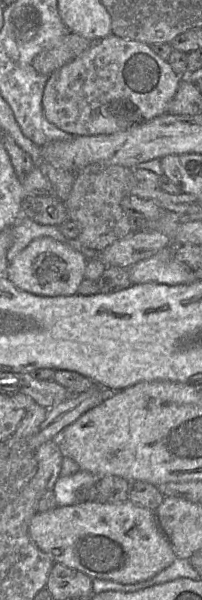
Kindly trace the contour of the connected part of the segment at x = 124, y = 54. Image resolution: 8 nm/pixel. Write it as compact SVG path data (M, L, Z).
M109 35L49 76L42 107L47 120L72 136L109 135L124 131L167 112L181 78L149 45Z

